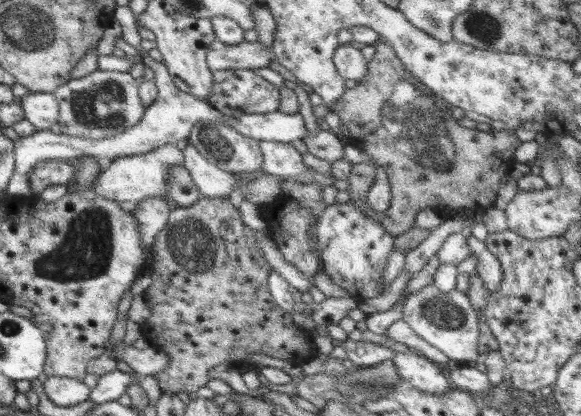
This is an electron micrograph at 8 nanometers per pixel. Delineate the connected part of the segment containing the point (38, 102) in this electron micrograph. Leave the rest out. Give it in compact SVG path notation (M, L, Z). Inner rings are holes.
M32 92L18 99L24 108L24 119L30 121L36 130L49 130L58 121L59 105L53 94Z

